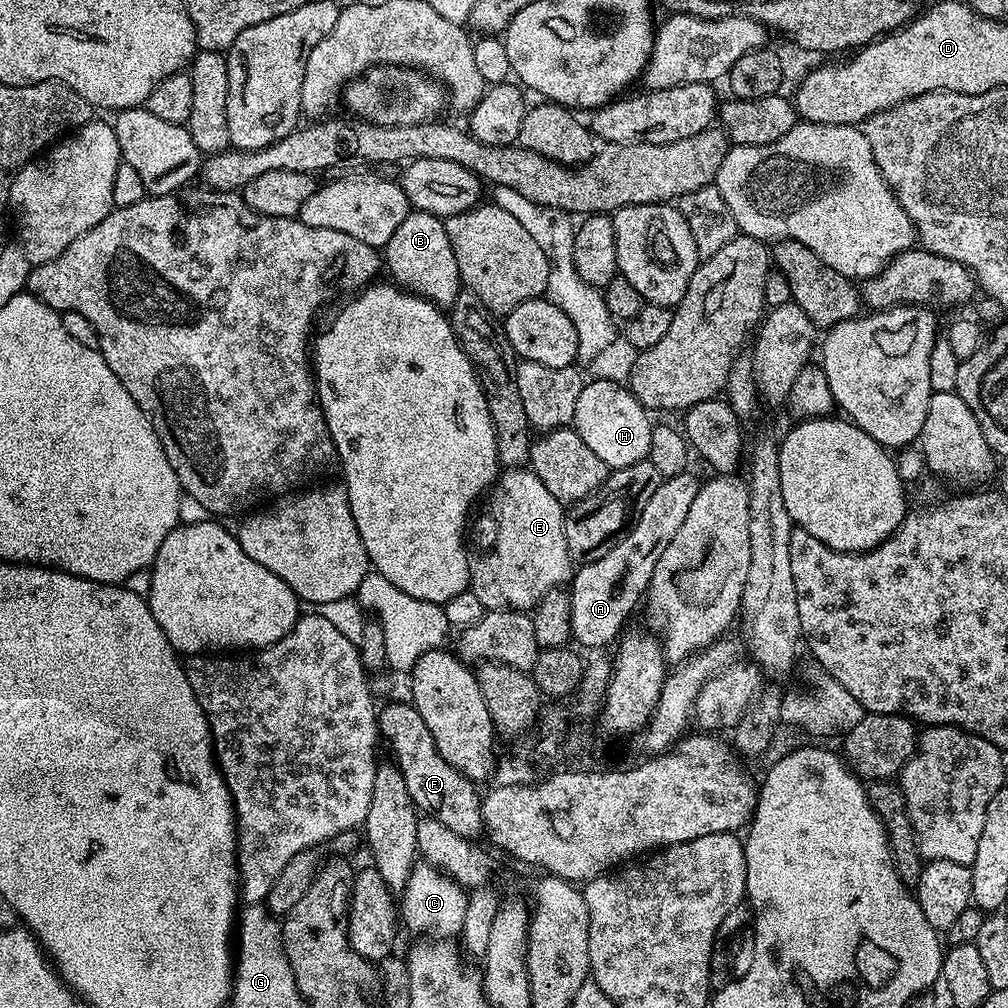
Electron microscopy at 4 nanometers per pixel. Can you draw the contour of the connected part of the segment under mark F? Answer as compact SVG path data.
M408 702L388 704L385 708L383 705L378 712L378 732L383 739L384 736L388 739L388 744L392 747L391 759L402 770L406 790L410 790L410 798L417 809L424 814L434 814L436 820L442 822L442 826L454 830L454 834L466 840L475 841L476 835L484 832L481 793L479 791L476 793L477 785L473 781L467 780L462 773L454 770L454 766L450 766L450 762L446 762L446 758L438 754L438 746L434 746L434 734L430 734L426 722L422 722L422 714L418 714L418 710Z

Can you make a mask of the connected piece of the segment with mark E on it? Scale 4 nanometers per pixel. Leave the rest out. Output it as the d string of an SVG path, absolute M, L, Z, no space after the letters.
M524 466L501 471L495 492L496 541L485 560L471 565L470 591L478 594L485 610L496 610L501 606L531 610L542 594L567 585L574 575L574 561L566 546L566 508Z

